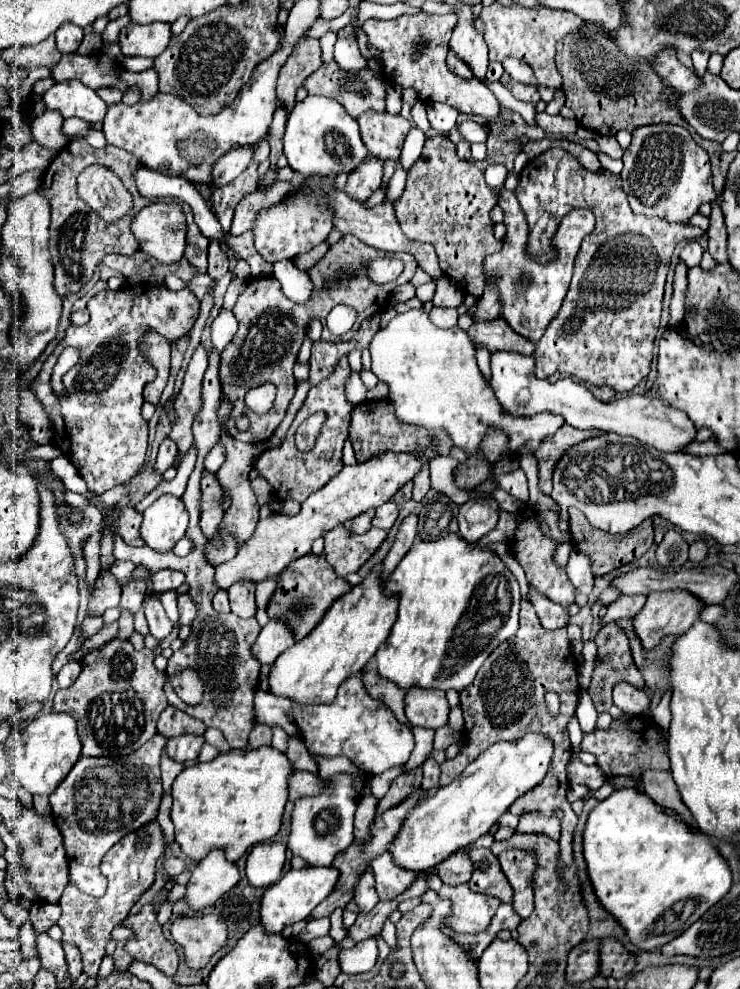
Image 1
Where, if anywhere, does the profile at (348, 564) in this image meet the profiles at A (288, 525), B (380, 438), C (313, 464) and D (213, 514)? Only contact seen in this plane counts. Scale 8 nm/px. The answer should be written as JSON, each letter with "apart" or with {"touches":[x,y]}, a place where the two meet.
{"A":{"touches":[332,528]},"B":"apart","C":"apart","D":"apart"}

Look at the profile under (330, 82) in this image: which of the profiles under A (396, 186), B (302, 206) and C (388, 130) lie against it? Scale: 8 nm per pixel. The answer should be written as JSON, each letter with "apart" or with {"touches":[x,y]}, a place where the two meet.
{"A":"apart","B":"apart","C":{"touches":[370,110]}}

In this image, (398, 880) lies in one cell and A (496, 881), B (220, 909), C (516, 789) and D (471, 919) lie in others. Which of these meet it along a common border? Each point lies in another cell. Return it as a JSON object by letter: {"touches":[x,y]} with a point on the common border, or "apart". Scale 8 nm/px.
{"A":"apart","B":"apart","C":{"touches":[400,865]},"D":"apart"}

